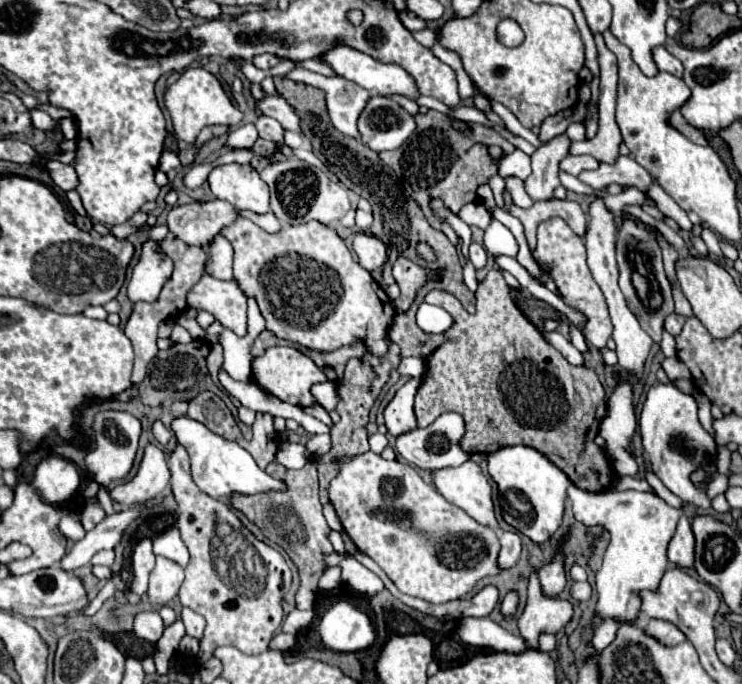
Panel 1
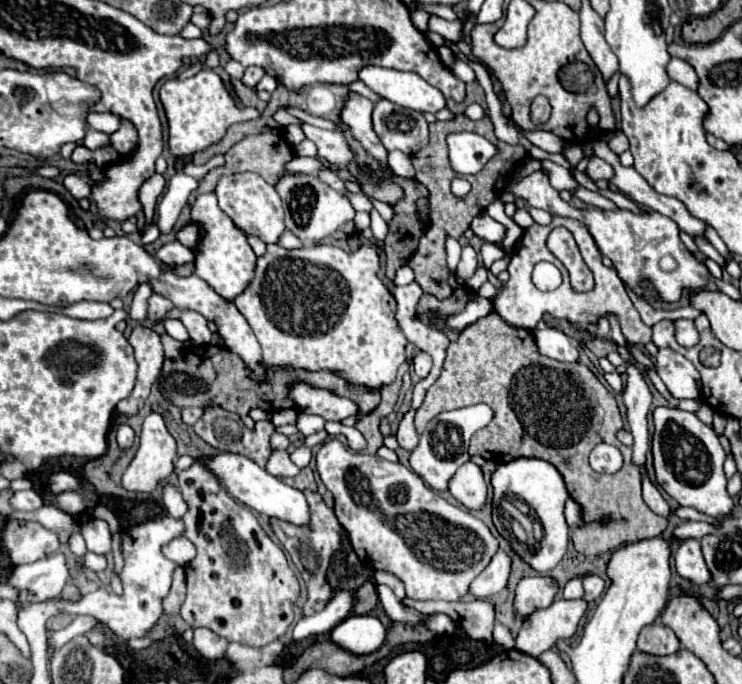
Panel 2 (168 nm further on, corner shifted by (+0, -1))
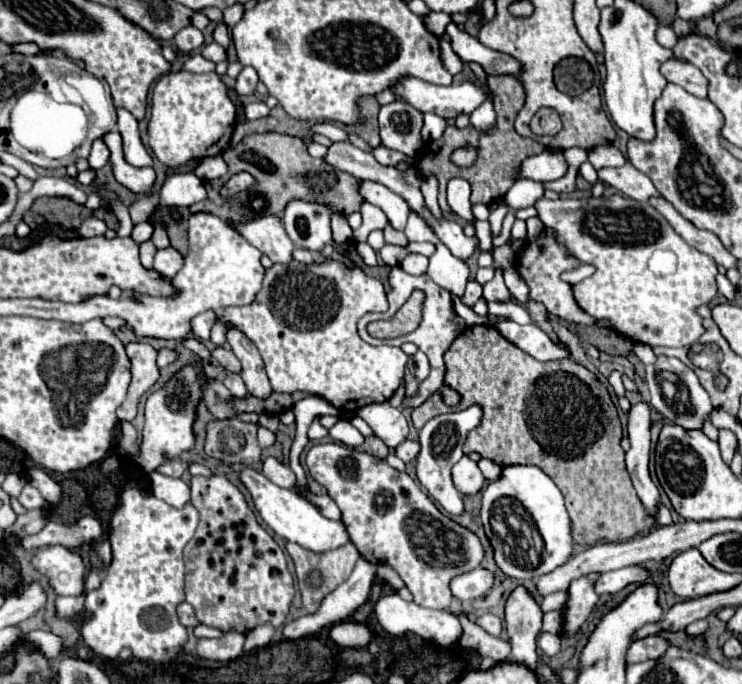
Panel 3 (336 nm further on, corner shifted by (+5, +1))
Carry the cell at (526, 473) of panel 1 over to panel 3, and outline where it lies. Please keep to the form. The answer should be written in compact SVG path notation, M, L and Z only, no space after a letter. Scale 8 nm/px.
M505 466L501 470L501 476L491 482L485 488L483 494L483 506L481 506L481 520L487 538L491 540L491 546L495 548L495 562L497 566L511 578L517 580L529 580L537 578L541 574L547 574L555 570L557 566L565 564L573 550L573 538L569 528L569 516L565 510L563 494L557 488L557 484L537 466Z

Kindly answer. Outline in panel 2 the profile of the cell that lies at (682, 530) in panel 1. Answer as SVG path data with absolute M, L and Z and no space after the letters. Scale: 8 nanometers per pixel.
M682 540L674 552L674 558L676 558L676 572L684 580L692 584L712 582L712 574L704 562L698 540Z

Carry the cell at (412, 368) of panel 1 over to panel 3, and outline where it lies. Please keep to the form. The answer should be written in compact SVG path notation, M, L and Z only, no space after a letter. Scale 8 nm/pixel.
M419 350L413 356L413 362L415 362L415 376L417 376L417 380L425 380L427 374L429 374L429 360L427 360L427 356Z

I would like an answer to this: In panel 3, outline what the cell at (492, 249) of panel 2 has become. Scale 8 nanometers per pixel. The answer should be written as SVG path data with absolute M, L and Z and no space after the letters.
M477 220L475 230L477 230L477 240L479 240L479 250L489 252L493 248L493 234L491 234L489 222L479 222Z

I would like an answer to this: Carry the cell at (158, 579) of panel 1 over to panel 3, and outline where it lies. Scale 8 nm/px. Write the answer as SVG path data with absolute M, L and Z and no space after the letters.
M181 602L179 606L177 606L177 616L179 616L179 622L185 626L185 628L195 628L199 622L195 620L195 616L193 616L193 610L191 610L191 606L187 604L187 602Z

